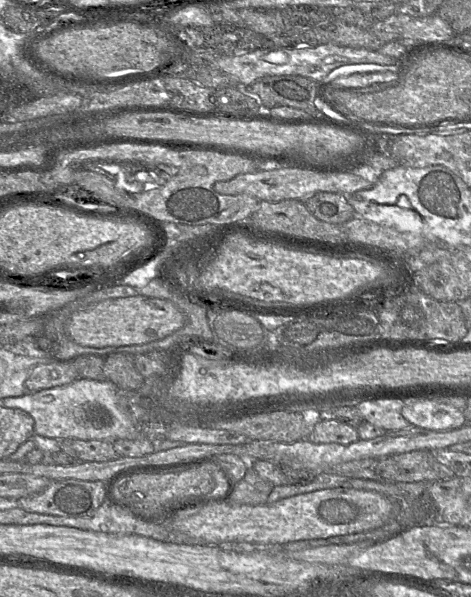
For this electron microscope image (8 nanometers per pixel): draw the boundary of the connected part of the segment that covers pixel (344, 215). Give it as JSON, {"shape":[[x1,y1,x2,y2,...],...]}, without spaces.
{"shape":[[316,192,304,204,314,217,331,224,343,225,355,216,348,196,342,193]]}

